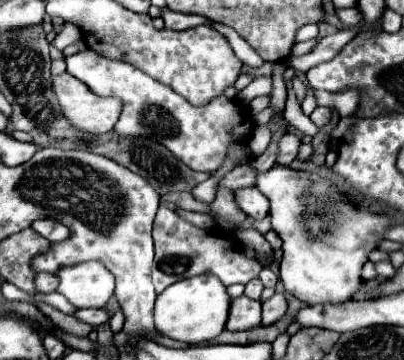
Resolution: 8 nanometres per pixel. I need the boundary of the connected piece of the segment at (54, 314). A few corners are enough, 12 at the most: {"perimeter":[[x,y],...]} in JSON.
{"perimeter":[[37,303],[63,331],[75,335],[89,335],[93,329],[73,315],[65,315],[47,303]]}

